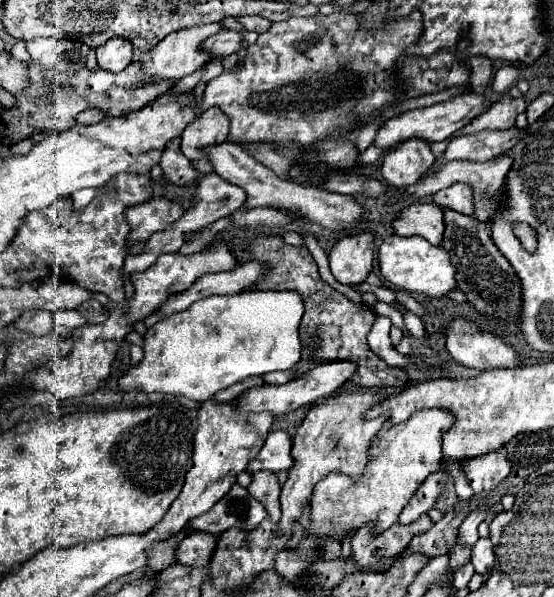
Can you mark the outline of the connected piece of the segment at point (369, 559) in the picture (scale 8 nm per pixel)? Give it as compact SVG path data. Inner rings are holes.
M423 514L409 526L393 524L393 528L387 528L381 536L369 536L363 528L351 538L351 556L361 570L387 572L393 560L405 552L411 538L427 532L431 526L431 518Z

